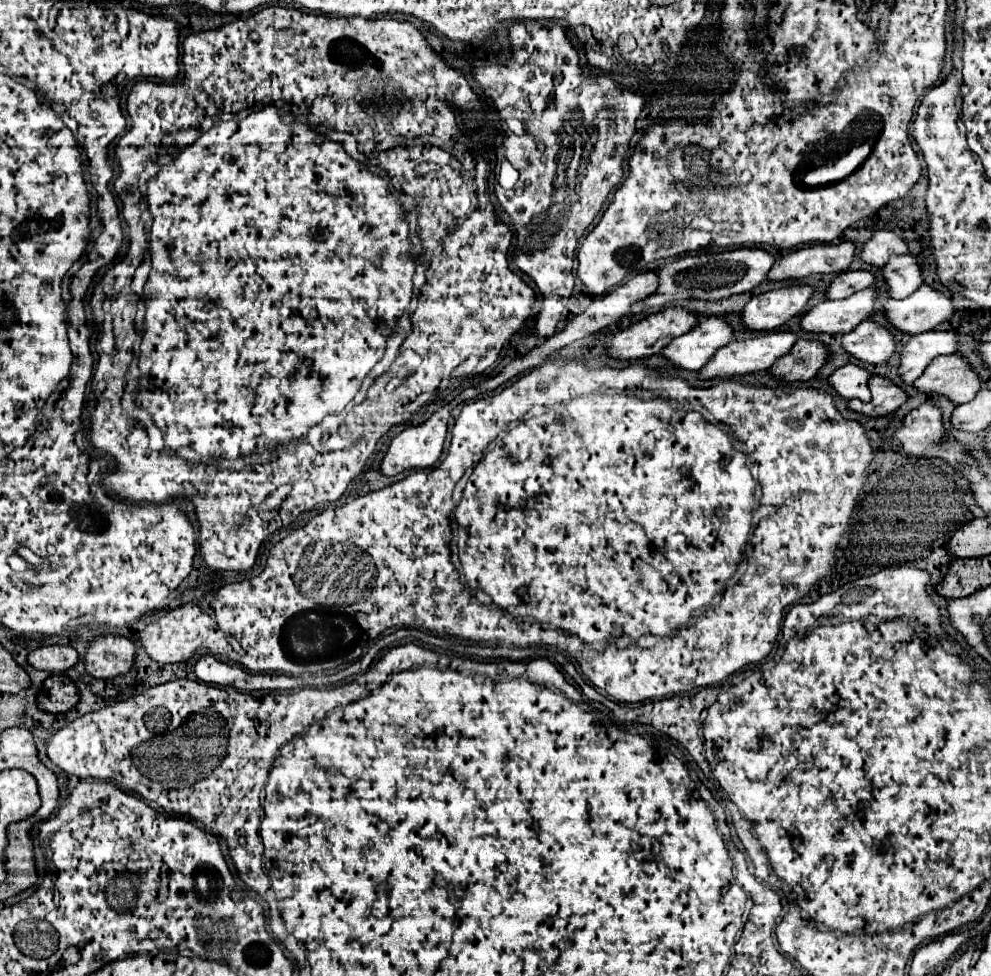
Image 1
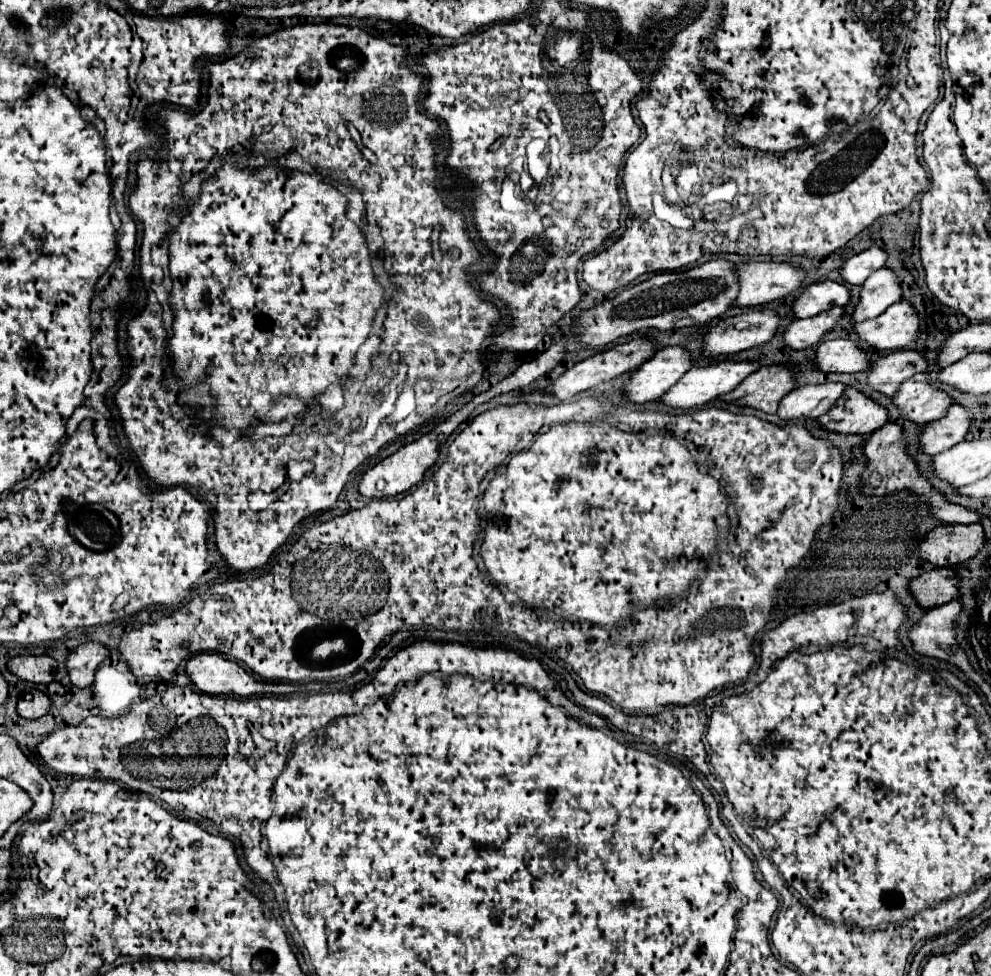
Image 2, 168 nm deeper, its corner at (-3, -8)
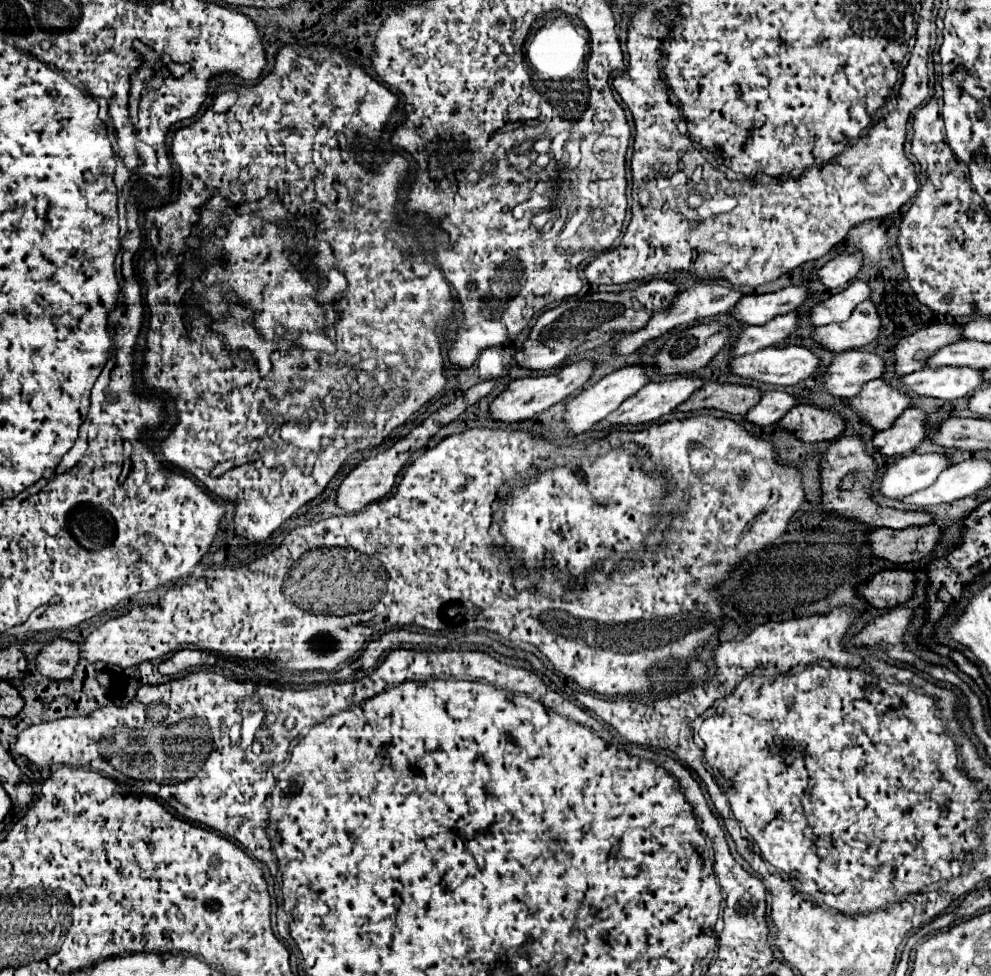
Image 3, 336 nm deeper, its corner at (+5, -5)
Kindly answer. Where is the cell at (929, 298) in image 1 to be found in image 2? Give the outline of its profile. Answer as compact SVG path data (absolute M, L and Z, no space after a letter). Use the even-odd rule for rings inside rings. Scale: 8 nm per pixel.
M902 299L900 303L888 307L876 319L856 323L854 331L880 351L904 349L912 341L916 341L920 333L920 317L914 305Z

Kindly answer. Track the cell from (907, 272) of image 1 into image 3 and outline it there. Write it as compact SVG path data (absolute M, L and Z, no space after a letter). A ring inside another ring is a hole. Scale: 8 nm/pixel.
M854 280L848 288L838 294L832 294L828 300L814 304L810 308L810 322L812 326L824 326L830 322L844 322L848 320L852 308L864 302L870 296L870 288L862 280Z

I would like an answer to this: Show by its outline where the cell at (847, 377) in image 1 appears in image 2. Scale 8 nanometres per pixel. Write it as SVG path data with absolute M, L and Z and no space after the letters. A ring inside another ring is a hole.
M822 383L806 385L790 391L778 407L782 419L800 419L800 417L820 417L836 407L838 399L844 395L844 383Z

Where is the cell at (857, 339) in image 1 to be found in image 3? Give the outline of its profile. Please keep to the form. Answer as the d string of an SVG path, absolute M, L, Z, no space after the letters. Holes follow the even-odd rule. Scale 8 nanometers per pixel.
M784 346L784 348L762 348L754 354L744 354L736 356L728 364L728 374L736 374L742 378L766 382L766 384L778 384L778 386L792 386L798 384L800 380L812 376L818 368L818 358L814 356L812 350L804 346Z

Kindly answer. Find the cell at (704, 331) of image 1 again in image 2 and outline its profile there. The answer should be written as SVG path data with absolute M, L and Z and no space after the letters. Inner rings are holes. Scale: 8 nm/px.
M680 345L664 347L630 377L624 391L634 403L660 399L674 383L684 377L690 367L692 357L688 349Z

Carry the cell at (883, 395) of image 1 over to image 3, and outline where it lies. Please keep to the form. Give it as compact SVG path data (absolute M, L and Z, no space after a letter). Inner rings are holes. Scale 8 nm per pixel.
M798 404L780 418L778 426L792 432L802 442L822 442L838 438L844 430L844 420L830 410Z

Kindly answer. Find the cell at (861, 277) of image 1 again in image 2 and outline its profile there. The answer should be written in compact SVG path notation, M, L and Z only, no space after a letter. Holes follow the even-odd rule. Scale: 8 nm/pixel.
M820 281L810 285L800 297L798 301L794 301L794 315L796 317L812 317L818 315L822 311L832 309L834 305L848 305L850 301L850 291L844 283L836 283L836 281Z

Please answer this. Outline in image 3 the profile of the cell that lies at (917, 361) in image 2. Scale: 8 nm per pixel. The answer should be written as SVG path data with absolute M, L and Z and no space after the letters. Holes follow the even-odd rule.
M848 350L834 356L832 364L822 374L824 394L836 398L848 398L860 392L860 384L880 378L884 372L884 360L876 354L862 350Z

